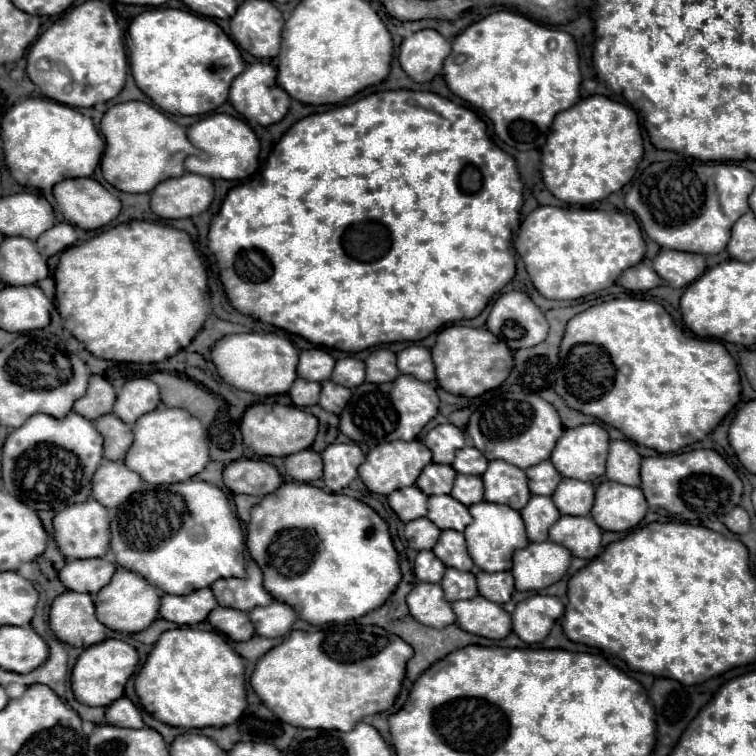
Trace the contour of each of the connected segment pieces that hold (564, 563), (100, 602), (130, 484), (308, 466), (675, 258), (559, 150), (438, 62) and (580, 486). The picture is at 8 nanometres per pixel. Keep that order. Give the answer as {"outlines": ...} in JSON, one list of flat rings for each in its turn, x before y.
{"outlines":[[[544,541,528,543,524,549,514,551,512,575,518,591,540,591,560,581,570,567,570,551,566,547]],[[118,569,112,577,112,581,102,587,102,591,94,599,96,603,96,617,100,623,114,631,126,631,126,633,138,633,150,627,158,619,158,607,160,607,160,593,154,585,150,585,146,579,142,579,138,573]],[[102,461,92,479,92,497,98,499,104,507,118,507,124,503,138,487,142,479,138,473,130,471,122,463]],[[304,449,300,453,288,455,284,459,284,465,286,465,286,473,300,483,310,483,322,477,322,459,312,449]],[[662,249,658,257,652,261,652,267,670,287,678,289,690,285,706,271,706,259,704,255]],[[592,95,578,101,574,107,556,115,546,145,542,147,542,177,548,191,570,205,590,205,606,199,610,193,622,189,636,173,636,167,644,155,638,115,632,107,616,103,604,95]],[[422,29,402,41,398,61,410,79,428,83,440,73,450,51,450,41,444,39,438,31]],[[562,479,552,501,562,515,590,515,590,507,594,505,594,487,592,483,578,479]]]}

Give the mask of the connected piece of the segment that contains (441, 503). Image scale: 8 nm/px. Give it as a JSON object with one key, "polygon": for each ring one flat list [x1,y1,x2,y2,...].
{"polygon":[[430,495,428,499,428,519,438,529,464,531,472,523,468,507,450,495]]}

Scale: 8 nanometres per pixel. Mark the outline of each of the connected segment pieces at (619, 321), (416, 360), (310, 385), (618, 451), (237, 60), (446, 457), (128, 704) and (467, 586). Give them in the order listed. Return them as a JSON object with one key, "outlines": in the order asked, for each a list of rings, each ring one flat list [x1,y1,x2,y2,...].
{"outlines":[[[632,295,588,307,568,321,560,345,560,377,554,387,570,409,592,415,658,453,676,453,702,441,740,401,742,389,738,365,720,341,688,335,660,303]],[[420,345,406,347,404,351,398,353,398,369,400,369,400,373,416,377,418,381,434,381,436,379,430,351]],[[296,379,290,389,290,399,296,407,316,405,318,395,320,395,320,385,314,381,306,381,306,379]],[[610,441,606,477,614,479,616,483,640,487,640,461,642,457,628,441]],[[148,9,140,13,128,27,126,47,129,56,131,75,156,107,172,115,204,115,218,109,228,99,230,83,246,67,240,49,234,41,208,17,194,15,182,9]],[[444,423,428,431,428,435,424,437,424,445,432,451,434,463,452,463,456,451,466,445,466,439,456,425]],[[128,697,116,699,114,703,110,703,110,707,106,707,106,723,114,727,132,727,132,729,144,725,140,711]],[[446,569,444,579,442,579,442,589,444,597,452,603,458,599,472,599,478,595,476,589,476,577,474,573,468,571,458,571,458,569]]]}

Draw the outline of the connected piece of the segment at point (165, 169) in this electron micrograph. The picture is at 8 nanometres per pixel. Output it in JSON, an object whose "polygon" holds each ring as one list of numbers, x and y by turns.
{"polygon":[[128,101,110,107,100,121,100,131,106,139,106,151,100,161,104,179,118,191,126,193,152,191,158,183,182,175,184,159,198,155,198,149,188,141,184,127,142,101]]}

